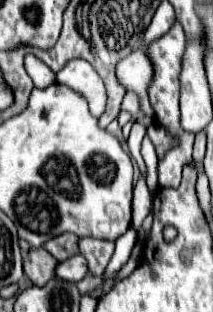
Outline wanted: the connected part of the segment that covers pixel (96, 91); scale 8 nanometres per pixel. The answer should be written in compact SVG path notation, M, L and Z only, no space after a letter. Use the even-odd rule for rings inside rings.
M85 60L67 62L67 66L57 72L57 82L85 94L85 98L89 100L89 110L95 114L95 118L99 118L105 112L107 106L105 82L89 62Z

